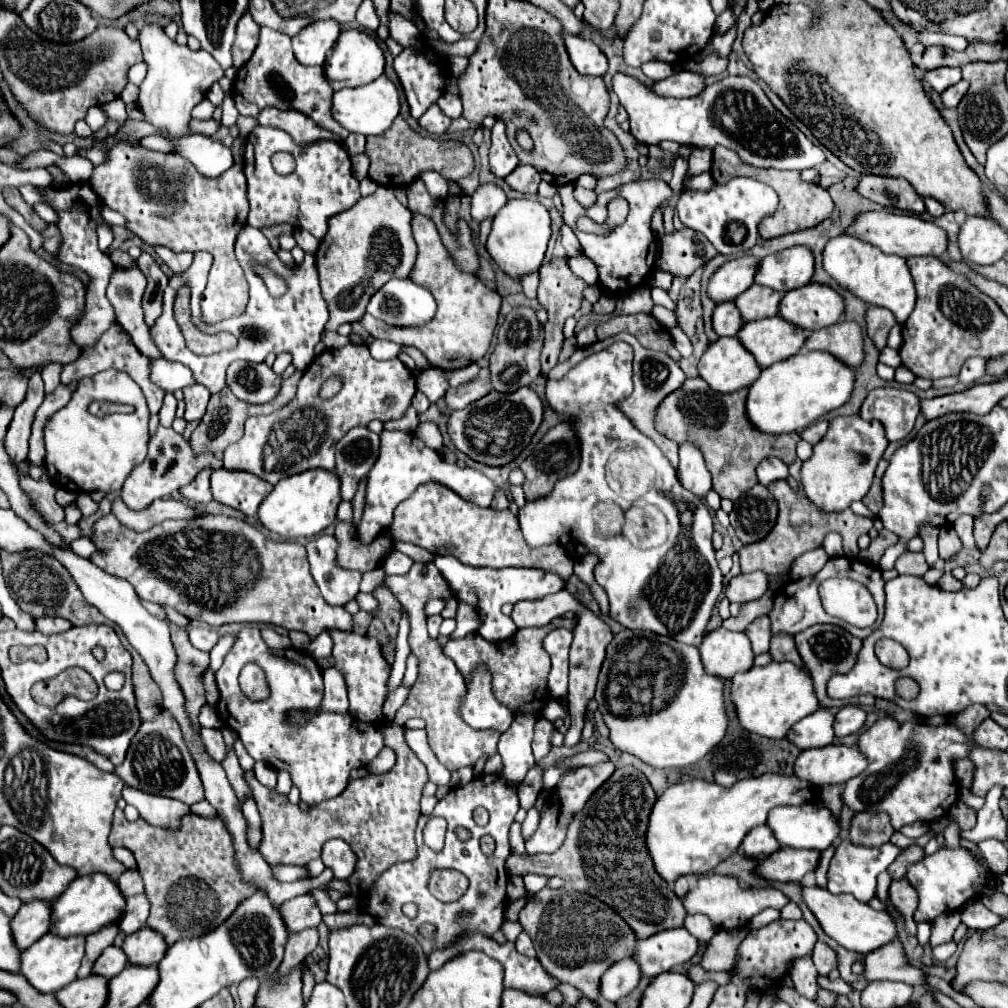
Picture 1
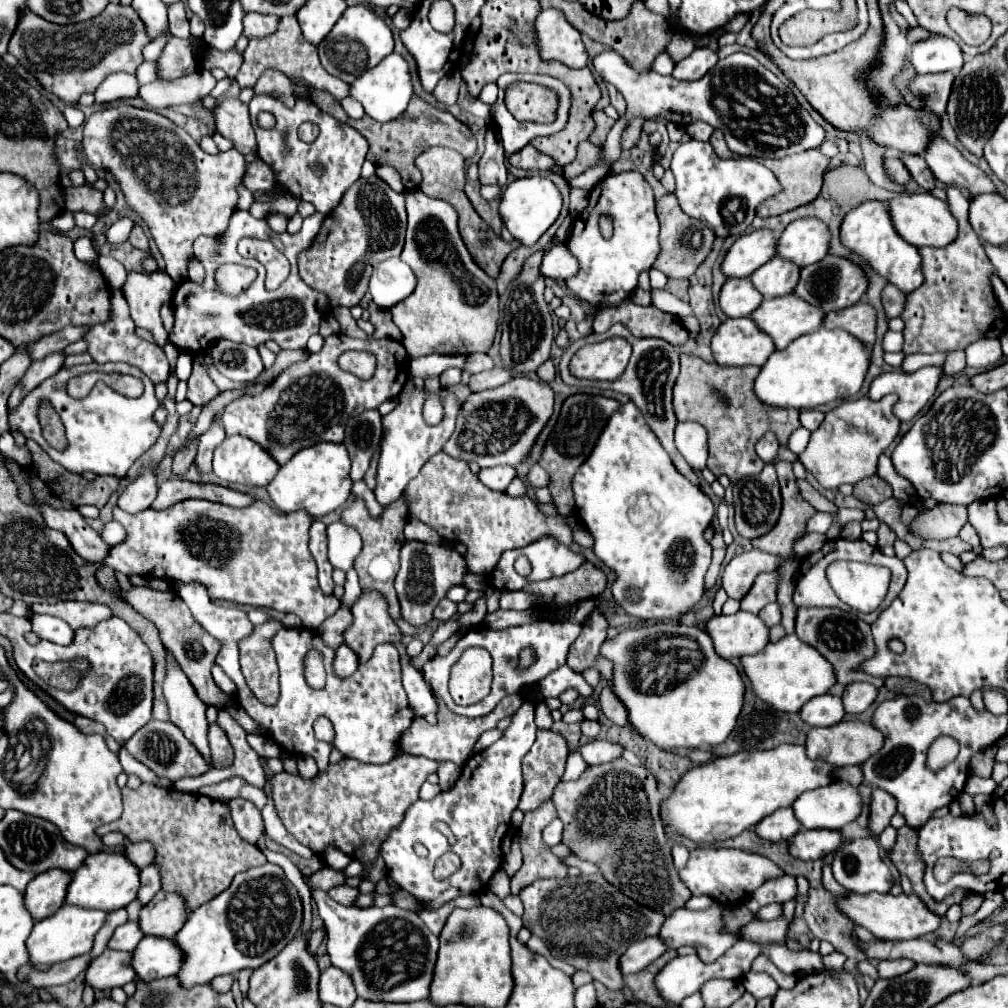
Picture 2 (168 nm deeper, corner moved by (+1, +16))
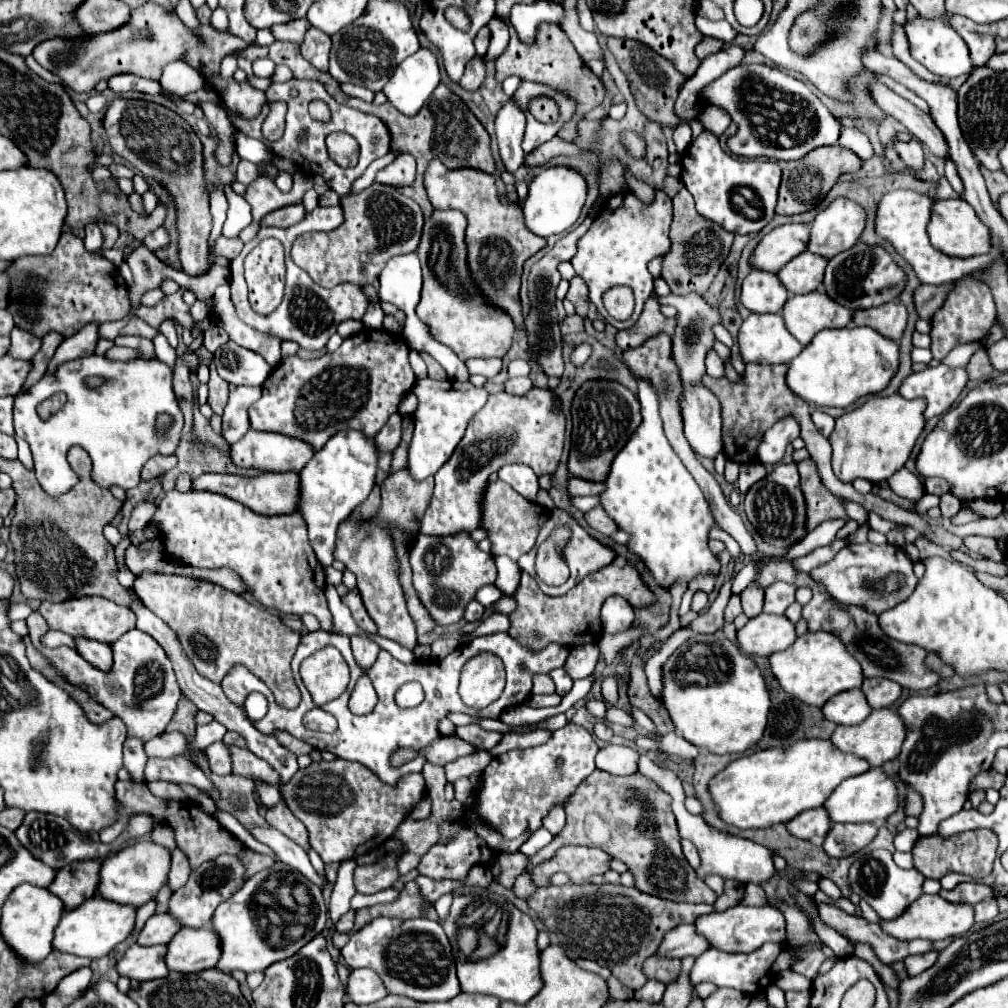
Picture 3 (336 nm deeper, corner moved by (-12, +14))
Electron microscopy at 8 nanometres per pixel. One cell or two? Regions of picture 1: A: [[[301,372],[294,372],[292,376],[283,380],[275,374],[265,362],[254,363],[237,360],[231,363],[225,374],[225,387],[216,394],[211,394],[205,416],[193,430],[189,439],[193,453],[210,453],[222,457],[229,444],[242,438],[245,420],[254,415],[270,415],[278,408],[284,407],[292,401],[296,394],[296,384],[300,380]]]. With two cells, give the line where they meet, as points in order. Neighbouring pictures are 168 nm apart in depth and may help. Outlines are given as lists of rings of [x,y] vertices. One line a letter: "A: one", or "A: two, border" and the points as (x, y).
A: two, border (283, 380), (281, 389), (272, 399), (258, 404), (240, 399), (225, 385)

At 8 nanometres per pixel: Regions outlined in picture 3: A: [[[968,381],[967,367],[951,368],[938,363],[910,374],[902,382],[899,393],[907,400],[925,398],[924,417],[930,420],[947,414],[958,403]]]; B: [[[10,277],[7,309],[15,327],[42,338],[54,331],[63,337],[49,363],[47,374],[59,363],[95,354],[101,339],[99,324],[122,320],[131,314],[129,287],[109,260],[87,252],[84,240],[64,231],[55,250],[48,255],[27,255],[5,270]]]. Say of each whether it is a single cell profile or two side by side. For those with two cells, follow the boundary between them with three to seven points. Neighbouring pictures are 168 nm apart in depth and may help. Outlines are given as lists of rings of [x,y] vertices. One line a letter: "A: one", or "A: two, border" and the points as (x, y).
A: one
B: two, border (99, 323), (97, 321), (88, 321), (78, 331), (63, 338)

